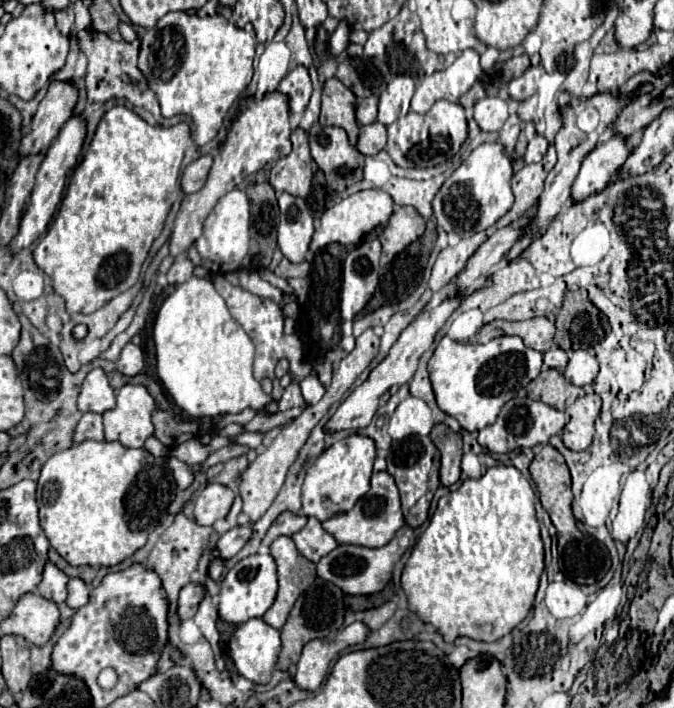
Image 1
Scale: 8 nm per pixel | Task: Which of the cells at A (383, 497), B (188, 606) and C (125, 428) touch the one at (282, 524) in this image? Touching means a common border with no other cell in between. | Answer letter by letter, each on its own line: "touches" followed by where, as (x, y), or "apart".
A: apart
B: apart
C: apart

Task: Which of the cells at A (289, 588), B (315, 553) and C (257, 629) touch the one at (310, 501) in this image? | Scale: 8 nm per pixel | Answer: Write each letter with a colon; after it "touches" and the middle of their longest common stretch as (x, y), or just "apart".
A: apart
B: touches (316, 518)
C: apart

